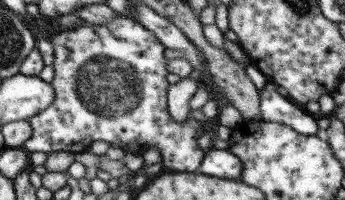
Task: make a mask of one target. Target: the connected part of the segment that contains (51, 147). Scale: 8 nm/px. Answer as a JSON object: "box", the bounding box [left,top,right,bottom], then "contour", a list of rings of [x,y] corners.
{"box":[24,16,205,172],"contour":[[[119,16],[109,24],[86,24],[80,28],[67,30],[53,36],[54,80],[50,83],[55,89],[55,98],[43,112],[29,119],[33,132],[24,148],[33,152],[83,153],[95,140],[123,146],[124,150],[135,155],[143,155],[148,148],[155,146],[161,153],[161,164],[177,172],[195,172],[205,151],[197,145],[201,134],[201,122],[191,118],[186,124],[178,123],[168,111],[167,74],[169,55],[164,44],[155,34],[151,34],[141,23],[129,17]]]}

